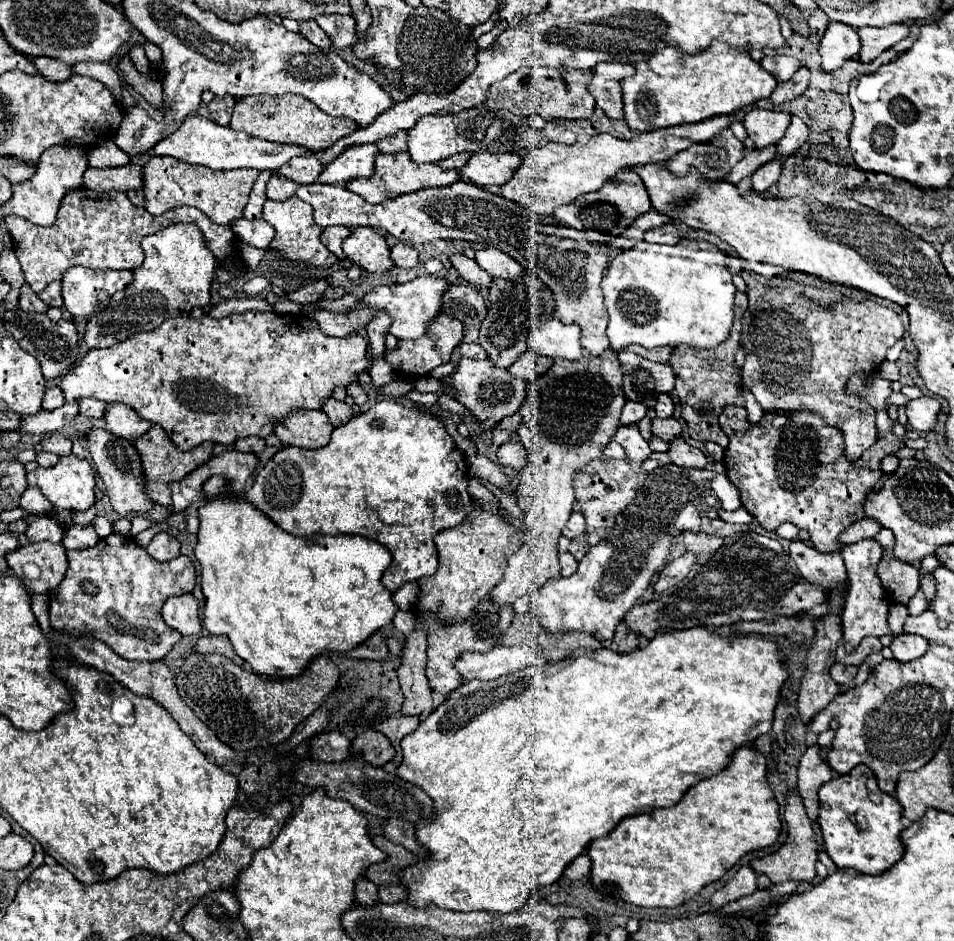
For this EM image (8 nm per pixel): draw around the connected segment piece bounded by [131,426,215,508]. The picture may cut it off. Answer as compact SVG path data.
M153 426L147 434L143 434L141 438L131 442L135 446L135 450L139 452L141 458L141 468L143 468L143 484L145 484L145 492L149 494L149 498L161 506L169 508L169 500L171 500L171 492L169 492L169 482L173 480L181 480L183 476L187 476L189 472L193 472L193 468L197 468L199 464L205 464L211 454L215 444L213 442L203 442L199 446L195 446L191 452L183 452L179 450L171 438L163 432L161 426Z

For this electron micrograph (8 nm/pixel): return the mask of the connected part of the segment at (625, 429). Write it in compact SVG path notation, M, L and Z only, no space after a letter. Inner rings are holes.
M637 424L619 426L619 430L615 432L613 440L619 442L619 444L625 448L627 458L631 458L631 460L643 462L643 460L647 460L649 454L651 454L651 448L649 448L649 444L643 440L643 436L641 436Z

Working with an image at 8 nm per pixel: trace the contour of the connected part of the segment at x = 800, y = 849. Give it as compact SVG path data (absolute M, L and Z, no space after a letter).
M789 788L789 792L785 794L785 798L787 798L787 806L785 806L787 840L773 854L751 860L751 868L755 868L755 872L759 872L759 874L767 874L773 884L787 882L787 880L813 882L815 876L817 876L817 872L815 872L815 862L817 862L817 840L815 840L815 832L811 828L811 820L807 818L807 812L805 812L805 806L803 806L803 800L801 800L797 788Z

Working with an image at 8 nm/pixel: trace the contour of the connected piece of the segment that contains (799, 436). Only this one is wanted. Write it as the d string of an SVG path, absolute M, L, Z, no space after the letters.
M725 406L719 416L719 424L723 432L729 436L729 446L725 448L725 466L727 476L735 484L741 494L741 504L745 510L759 520L765 530L775 530L783 522L791 522L797 528L809 532L813 546L819 552L841 552L839 536L845 532L855 520L865 516L863 500L867 492L875 488L875 484L883 478L881 460L887 454L895 454L903 448L903 438L893 432L879 436L877 442L861 456L851 462L845 458L845 438L837 426L829 426L819 414L797 410L797 412L765 412L757 424L747 420L747 412L743 406Z

